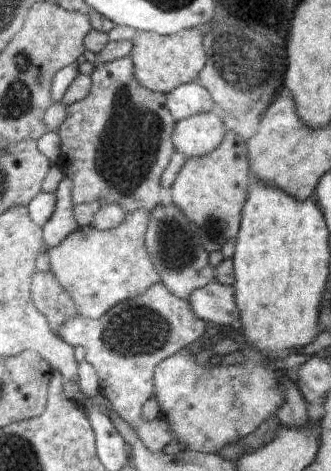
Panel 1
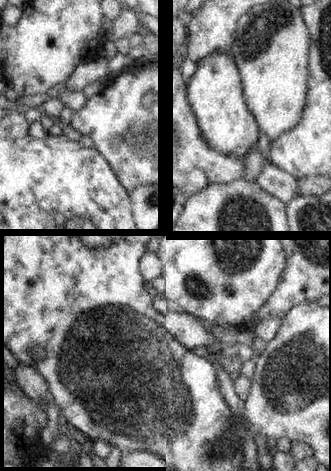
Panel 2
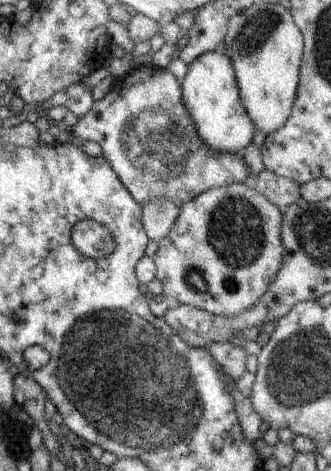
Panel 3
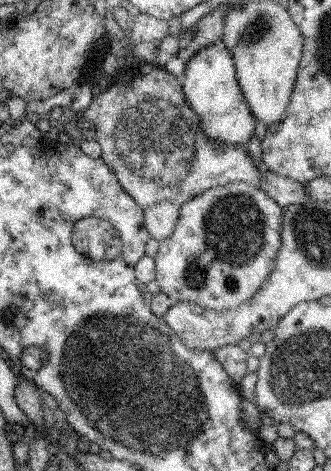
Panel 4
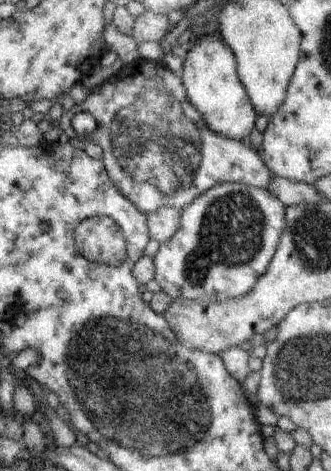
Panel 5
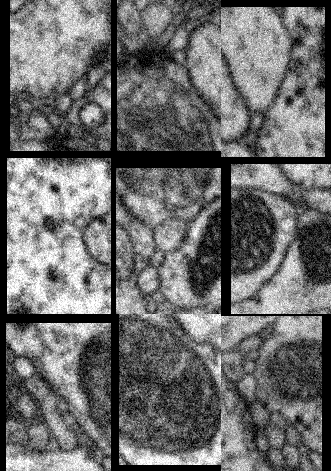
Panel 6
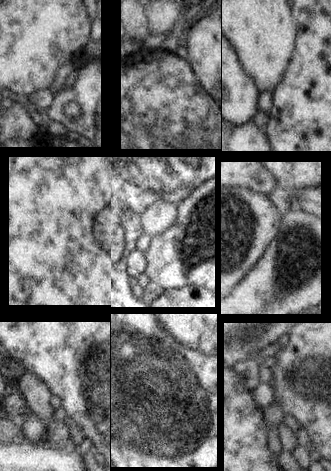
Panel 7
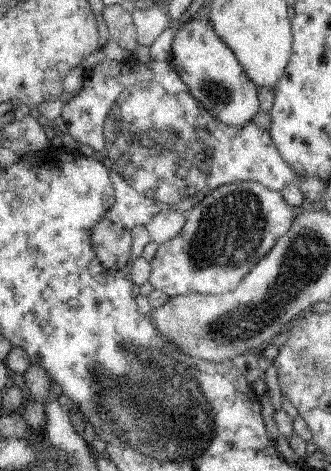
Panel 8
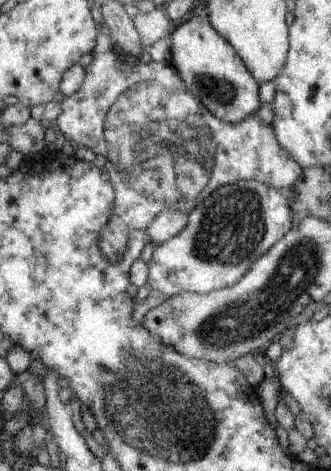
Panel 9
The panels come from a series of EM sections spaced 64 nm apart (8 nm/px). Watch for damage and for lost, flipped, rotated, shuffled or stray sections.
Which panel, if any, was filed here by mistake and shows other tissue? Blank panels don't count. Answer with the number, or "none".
1

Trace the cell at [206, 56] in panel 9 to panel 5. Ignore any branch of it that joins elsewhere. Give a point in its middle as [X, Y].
[209, 77]

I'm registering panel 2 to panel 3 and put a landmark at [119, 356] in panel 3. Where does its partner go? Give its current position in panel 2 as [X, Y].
[123, 352]

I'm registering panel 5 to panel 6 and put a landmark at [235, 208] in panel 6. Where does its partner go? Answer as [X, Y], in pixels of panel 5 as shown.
[225, 202]

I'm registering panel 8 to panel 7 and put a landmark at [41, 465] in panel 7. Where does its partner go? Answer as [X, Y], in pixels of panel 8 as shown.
[42, 457]

